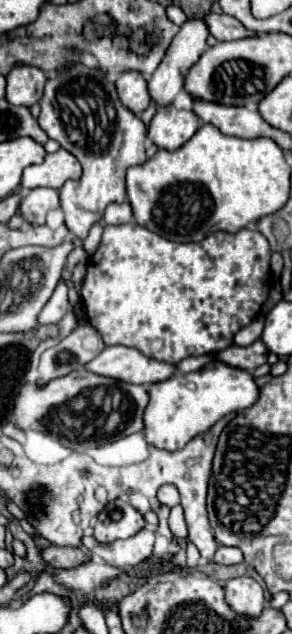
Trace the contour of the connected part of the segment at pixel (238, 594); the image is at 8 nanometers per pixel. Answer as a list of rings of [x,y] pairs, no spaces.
[[[250,576],[228,580],[224,584],[224,592],[228,606],[240,616],[258,618],[266,606],[262,586]]]

